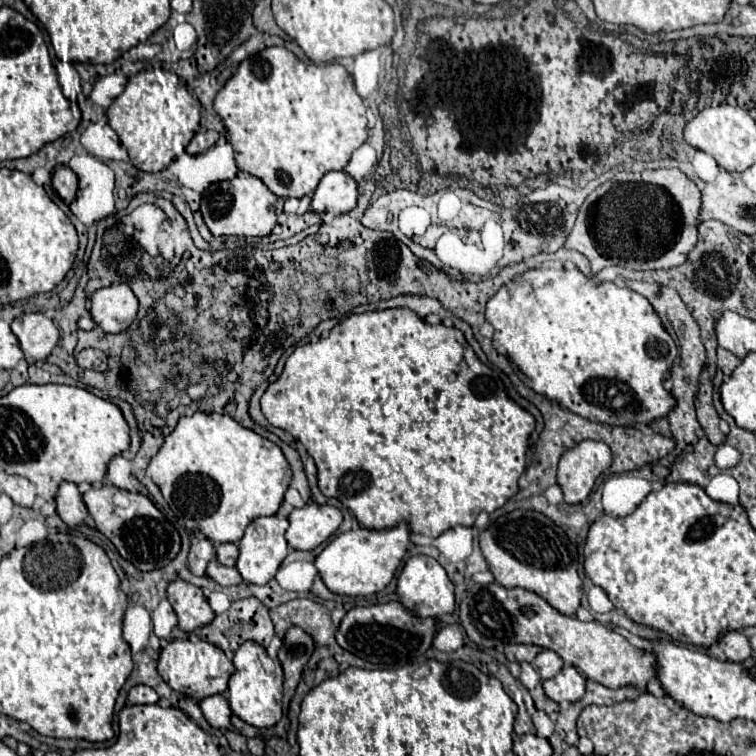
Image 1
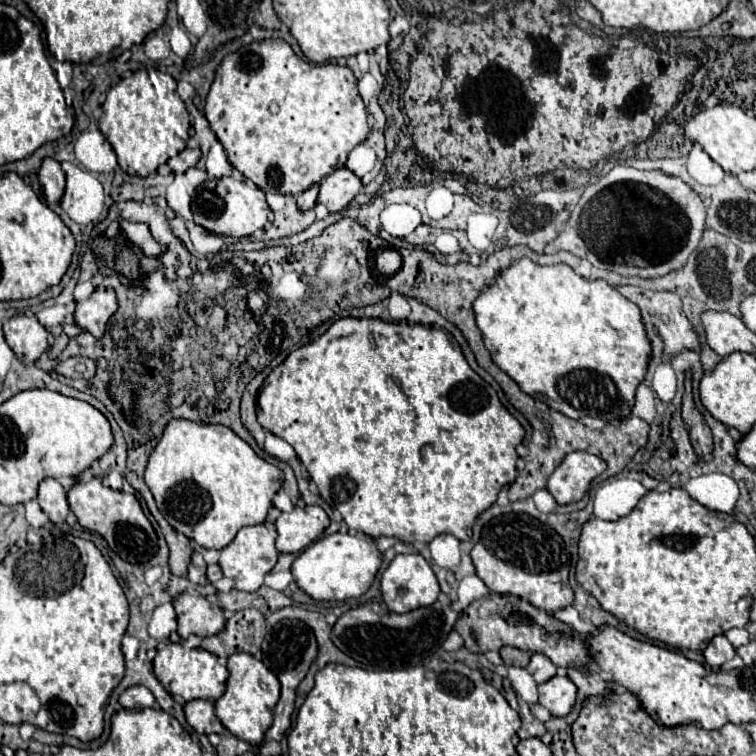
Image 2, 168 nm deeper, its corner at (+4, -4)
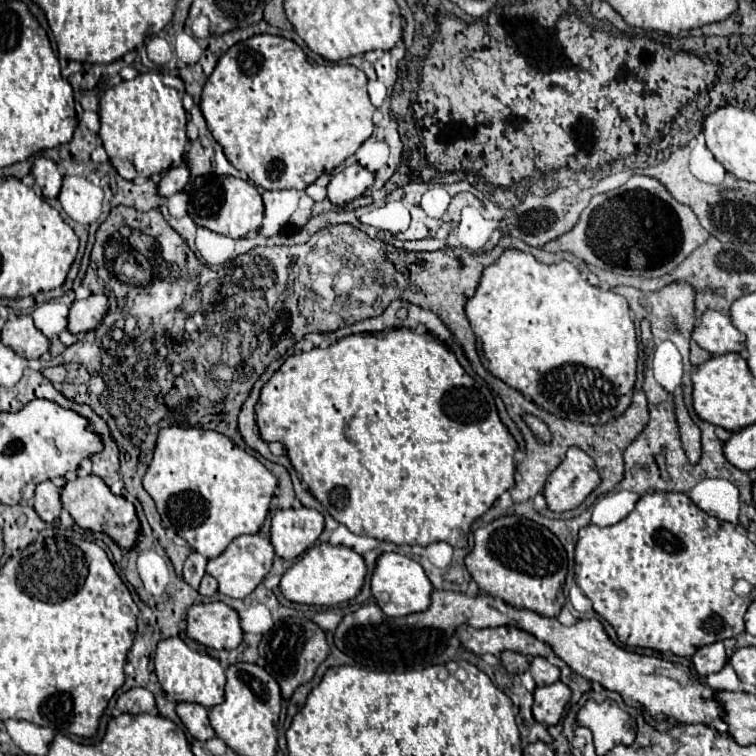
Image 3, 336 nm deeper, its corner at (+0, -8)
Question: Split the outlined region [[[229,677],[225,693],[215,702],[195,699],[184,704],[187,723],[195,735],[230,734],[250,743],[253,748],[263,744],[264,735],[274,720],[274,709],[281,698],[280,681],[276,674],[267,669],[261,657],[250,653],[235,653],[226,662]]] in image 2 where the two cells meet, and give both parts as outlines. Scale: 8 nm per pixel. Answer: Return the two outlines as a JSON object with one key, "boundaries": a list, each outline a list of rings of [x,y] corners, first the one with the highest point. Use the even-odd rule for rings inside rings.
{"boundaries":[[[[250,653],[229,656],[226,666],[229,677],[225,693],[214,702],[215,714],[230,734],[257,748],[263,744],[264,735],[273,724],[274,709],[281,698],[280,681],[267,669],[261,657]]],[[[203,699],[186,702],[184,713],[187,723],[192,727],[195,735],[205,734],[208,736],[212,733],[223,735],[228,731],[215,714],[214,702]]]]}

